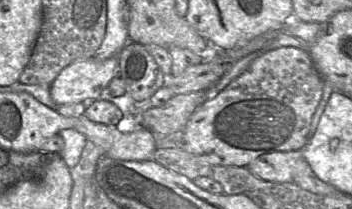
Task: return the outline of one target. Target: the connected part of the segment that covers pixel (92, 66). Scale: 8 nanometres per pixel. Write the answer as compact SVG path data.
M119 54L106 60L92 58L73 62L50 86L57 106L99 100L115 75L120 74Z

